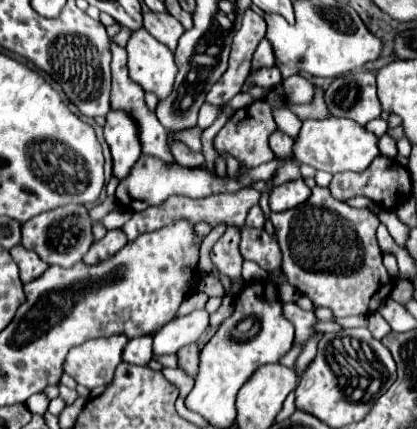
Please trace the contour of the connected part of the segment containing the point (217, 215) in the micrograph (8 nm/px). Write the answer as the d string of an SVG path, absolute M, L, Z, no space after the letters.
M242 188L236 194L216 194L216 196L208 196L208 198L200 198L200 200L192 200L192 198L184 198L184 196L172 196L160 206L150 206L144 212L134 212L132 218L122 226L122 232L126 234L128 242L132 242L132 240L136 240L136 236L140 236L144 232L160 230L160 228L164 228L176 220L188 220L190 224L206 222L206 224L210 224L210 228L216 228L218 224L244 228L244 218L248 214L248 210L254 204L258 204L258 198L260 198L260 194L254 188Z

